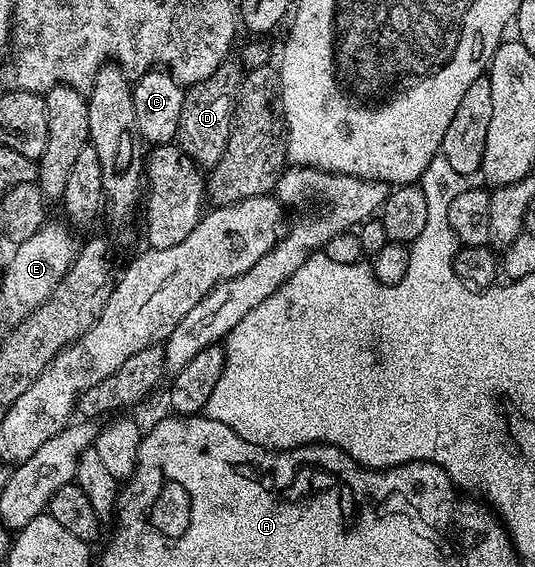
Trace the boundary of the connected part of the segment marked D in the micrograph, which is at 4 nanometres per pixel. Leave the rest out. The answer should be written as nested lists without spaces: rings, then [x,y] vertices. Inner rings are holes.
[[[235,58],[223,60],[218,70],[210,74],[210,78],[191,85],[184,93],[182,118],[178,122],[175,143],[181,152],[191,156],[204,170],[211,170],[218,163],[230,138],[232,117],[236,114],[236,101],[240,95],[240,84],[244,80],[245,73],[241,61],[236,60]]]

